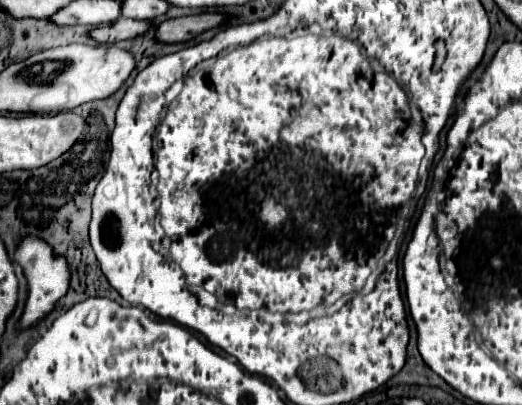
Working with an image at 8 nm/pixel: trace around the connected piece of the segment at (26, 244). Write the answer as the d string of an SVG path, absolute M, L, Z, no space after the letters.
M22 239L22 247L18 247L16 251L16 259L24 269L26 281L28 281L28 301L26 301L26 309L20 321L20 327L30 327L34 321L42 319L46 313L50 313L54 309L54 303L66 295L68 291L68 281L70 281L70 271L68 271L68 263L62 257L56 257L54 251L44 247L46 243L42 243L42 239Z

